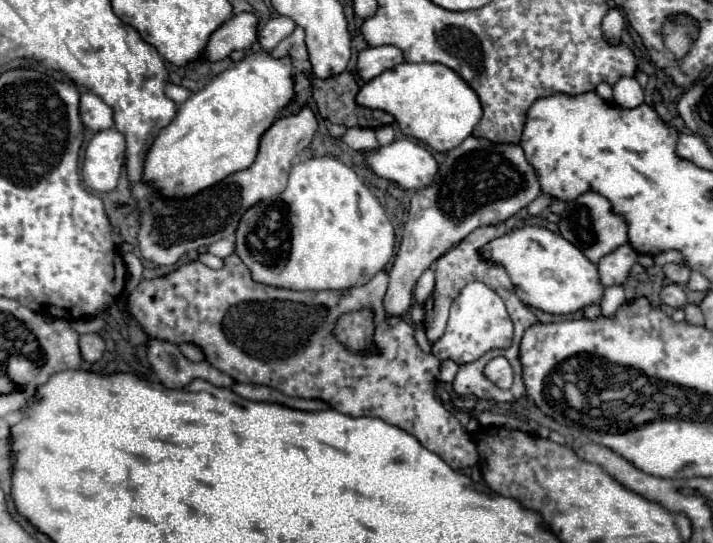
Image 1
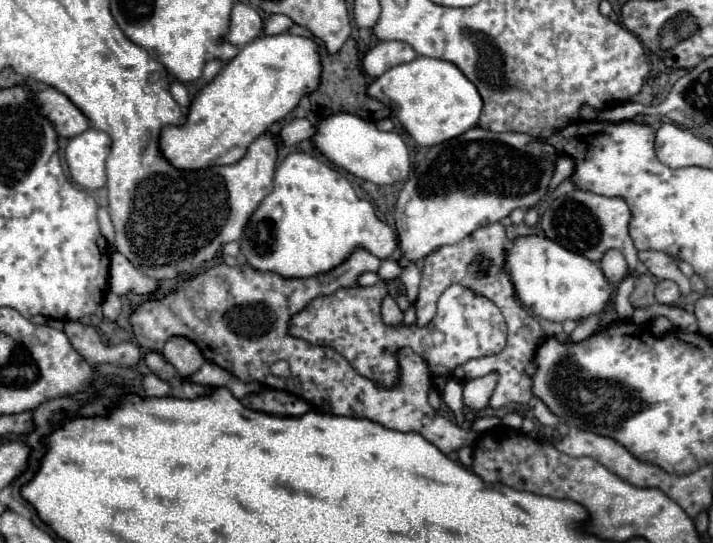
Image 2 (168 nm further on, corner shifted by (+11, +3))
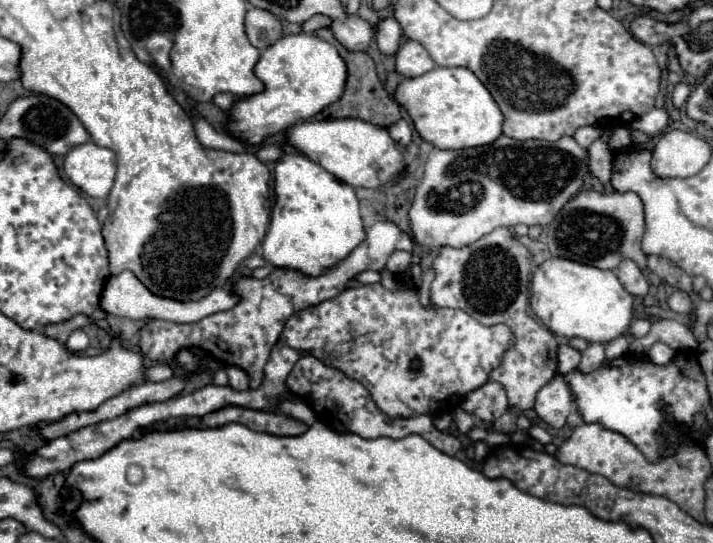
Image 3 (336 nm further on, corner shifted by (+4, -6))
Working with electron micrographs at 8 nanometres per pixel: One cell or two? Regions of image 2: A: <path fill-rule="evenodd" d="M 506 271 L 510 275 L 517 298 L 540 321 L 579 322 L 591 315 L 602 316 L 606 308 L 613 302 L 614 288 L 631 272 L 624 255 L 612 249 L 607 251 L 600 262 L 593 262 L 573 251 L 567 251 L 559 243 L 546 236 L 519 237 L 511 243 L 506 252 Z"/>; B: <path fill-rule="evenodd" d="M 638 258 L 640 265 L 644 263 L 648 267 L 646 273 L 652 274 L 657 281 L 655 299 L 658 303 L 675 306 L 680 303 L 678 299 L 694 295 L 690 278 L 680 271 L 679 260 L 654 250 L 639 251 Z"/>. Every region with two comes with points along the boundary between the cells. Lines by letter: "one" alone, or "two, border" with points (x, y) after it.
A: two, border (599, 262), (604, 277), (614, 287)
B: two, border (657, 281), (659, 279), (672, 280), (677, 285), (682, 297)

